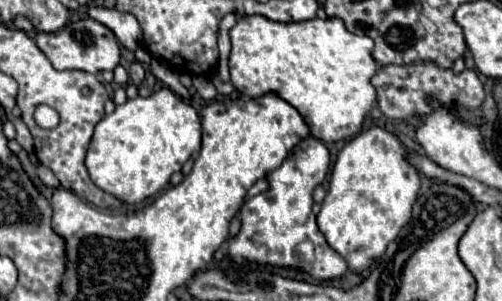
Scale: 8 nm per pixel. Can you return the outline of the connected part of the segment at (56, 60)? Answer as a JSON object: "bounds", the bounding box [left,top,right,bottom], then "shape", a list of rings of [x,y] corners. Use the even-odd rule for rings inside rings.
{"bounds":[35,19,120,75],"shape":[[[79,19],[79,21],[67,23],[57,33],[37,33],[35,43],[57,71],[81,69],[97,75],[101,71],[113,71],[120,63],[120,43],[111,33],[111,29],[107,29],[95,19]]]}

